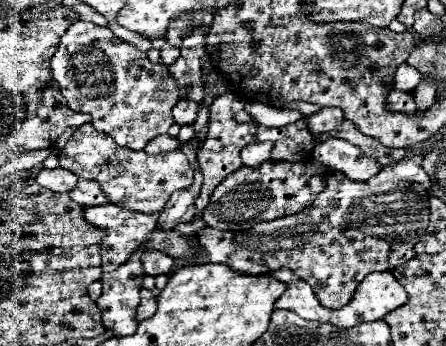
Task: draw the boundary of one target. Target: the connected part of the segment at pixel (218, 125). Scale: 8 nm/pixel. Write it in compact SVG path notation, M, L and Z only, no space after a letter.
M232 92L228 94L222 94L216 98L216 102L212 104L210 108L210 124L208 124L208 136L202 144L202 148L198 150L198 162L200 162L200 168L202 168L202 174L204 174L204 184L202 184L202 190L200 190L200 196L196 198L196 208L198 212L202 212L208 202L210 202L210 196L214 192L214 188L228 176L232 174L234 170L238 170L242 166L242 160L240 160L240 150L246 146L246 144L252 144L256 138L256 122L246 122L246 124L240 124L236 122L232 116L236 112L244 110L244 102L240 102L240 98L236 98Z

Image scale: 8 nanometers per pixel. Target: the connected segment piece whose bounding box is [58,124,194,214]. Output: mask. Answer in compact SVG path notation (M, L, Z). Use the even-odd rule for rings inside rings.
M92 124L80 126L72 134L68 144L60 150L58 158L64 170L72 170L80 178L96 180L104 196L112 204L142 214L160 214L172 192L190 188L194 178L194 170L190 168L190 162L182 150L174 150L168 154L146 154L144 150L142 152L124 150L122 146L116 146L116 142L112 142L112 138L108 138L106 134L94 130Z

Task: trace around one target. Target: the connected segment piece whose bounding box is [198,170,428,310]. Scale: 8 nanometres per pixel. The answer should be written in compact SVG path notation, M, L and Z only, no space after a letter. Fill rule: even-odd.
M326 170L326 190L312 202L312 206L308 206L300 214L292 214L288 218L278 218L276 222L260 222L260 226L252 226L252 230L242 230L242 232L222 232L222 230L212 230L210 226L200 230L198 240L200 240L200 250L204 250L204 254L200 254L200 262L224 264L224 266L228 266L230 270L234 270L238 274L266 274L268 270L288 266L290 270L294 270L302 280L306 280L314 288L314 294L316 294L316 298L320 300L320 304L324 308L336 310L336 308L346 306L352 300L354 290L356 290L356 286L360 284L360 280L364 276L368 276L372 272L396 270L398 266L406 264L414 256L414 244L426 232L426 226L428 226L428 196L426 196L426 190L420 184L416 184L416 182L386 182L386 184L370 186L368 182L348 182L348 178L344 178L342 174L332 174L332 170Z

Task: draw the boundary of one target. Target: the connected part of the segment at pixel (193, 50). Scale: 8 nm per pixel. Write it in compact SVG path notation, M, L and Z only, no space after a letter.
M194 28L180 44L180 48L182 48L180 58L170 66L172 76L176 78L176 82L180 82L180 88L188 90L186 98L194 100L194 102L202 102L202 98L204 98L200 66L206 58L206 50L204 50L202 42L204 42L202 28Z

